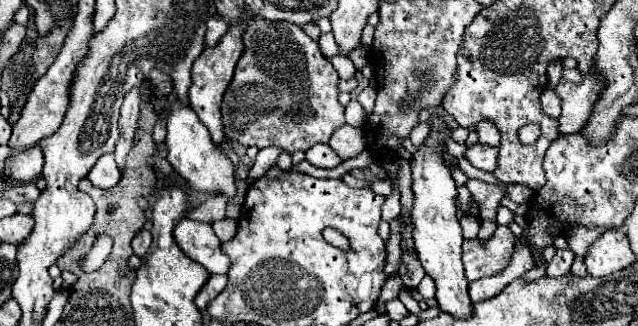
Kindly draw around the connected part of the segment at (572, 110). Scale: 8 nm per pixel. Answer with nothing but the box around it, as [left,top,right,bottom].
[557,69,603,135]

